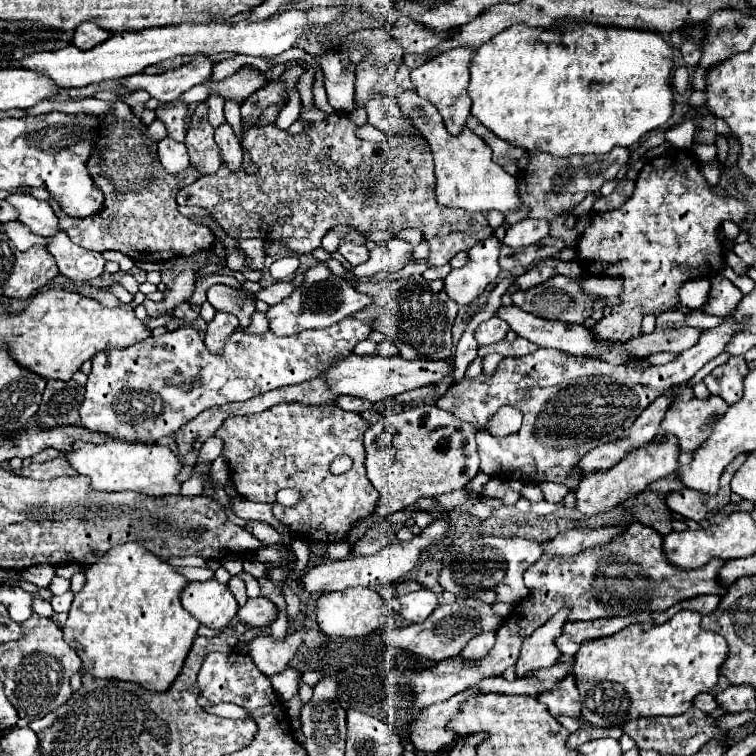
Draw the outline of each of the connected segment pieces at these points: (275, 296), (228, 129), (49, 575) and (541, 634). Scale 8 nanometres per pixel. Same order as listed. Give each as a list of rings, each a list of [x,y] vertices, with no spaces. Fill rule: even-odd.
[[[274,282],[274,284],[266,286],[266,288],[262,288],[256,296],[272,306],[272,304],[278,304],[282,298],[290,296],[292,290],[294,290],[294,286],[290,282]]]
[[[224,122],[216,128],[216,142],[222,150],[222,162],[230,170],[238,170],[242,166],[242,144],[234,132],[234,128]]]
[[[36,564],[36,566],[22,570],[22,578],[40,586],[40,588],[48,588],[54,576],[56,576],[56,570],[50,564]]]
[[[564,606],[546,624],[536,628],[524,640],[520,658],[516,662],[516,674],[518,676],[524,676],[532,670],[546,668],[546,666],[552,666],[552,664],[558,662],[560,650],[558,650],[554,640],[562,634],[562,628],[564,628],[564,622],[568,620],[568,614],[570,614],[570,608]]]

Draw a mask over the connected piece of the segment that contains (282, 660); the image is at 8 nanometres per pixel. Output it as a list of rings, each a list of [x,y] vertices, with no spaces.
[[[298,630],[284,640],[272,640],[270,636],[256,636],[248,642],[248,656],[254,660],[258,670],[262,670],[266,676],[278,674],[284,668],[288,668],[288,662],[292,660],[294,652],[302,644],[304,630]]]

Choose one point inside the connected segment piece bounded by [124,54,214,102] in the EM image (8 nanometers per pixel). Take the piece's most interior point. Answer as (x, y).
(166, 87)

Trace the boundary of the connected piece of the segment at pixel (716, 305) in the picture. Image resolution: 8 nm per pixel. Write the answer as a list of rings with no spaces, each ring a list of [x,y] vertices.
[[[716,274],[714,278],[710,278],[710,282],[712,282],[712,290],[710,290],[708,304],[704,306],[704,312],[716,314],[716,316],[722,316],[722,318],[730,316],[738,308],[744,294],[740,292],[738,286],[734,286],[722,274]]]

